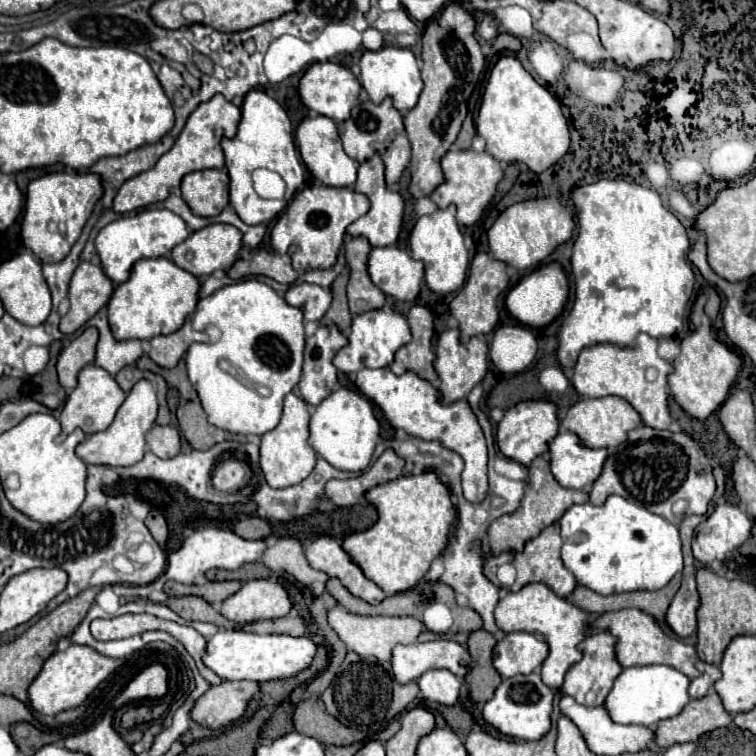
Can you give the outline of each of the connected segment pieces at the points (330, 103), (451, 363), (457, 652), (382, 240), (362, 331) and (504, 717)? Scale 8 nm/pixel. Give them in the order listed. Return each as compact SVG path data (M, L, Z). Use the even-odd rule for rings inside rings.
M314 63L302 75L298 91L300 91L302 103L308 109L316 111L318 115L330 117L330 119L334 119L338 123L338 121L344 121L346 117L350 117L352 107L358 105L360 83L354 77L354 73L350 69L346 69L346 67L342 67L342 65L336 65L336 63Z
M446 329L440 333L440 339L436 343L436 361L434 369L440 377L440 401L442 403L454 403L458 399L464 399L476 383L480 383L488 371L488 345L480 337L472 337L466 345L458 341L458 329Z
M428 641L428 643L410 643L396 645L392 649L392 671L398 683L416 681L422 673L430 669L448 669L458 677L464 677L472 659L470 653L456 641Z
M374 155L370 161L364 161L360 163L358 167L358 179L356 179L356 185L354 189L358 193L364 193L368 199L370 199L370 211L360 217L358 221L354 221L346 231L352 235L352 237L366 237L370 241L372 247L386 247L386 245L394 245L396 239L398 239L398 233L400 233L400 227L402 227L402 215L404 215L404 201L398 193L390 191L384 183L384 163L380 159L380 155Z
M376 309L376 311L368 311L362 315L356 315L350 327L350 335L348 335L348 345L338 351L338 355L334 357L334 365L338 371L342 373L356 373L358 369L364 367L388 367L394 359L394 353L410 343L412 335L410 335L410 327L406 323L406 319L400 313L394 311L386 311L386 309Z
M530 673L530 675L516 675L510 679L504 679L496 687L494 697L484 705L482 717L488 725L498 729L502 735L508 735L514 739L538 741L550 731L552 707L554 707L554 691L542 683L540 673Z

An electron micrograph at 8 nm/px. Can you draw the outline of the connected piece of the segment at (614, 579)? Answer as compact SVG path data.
M610 495L602 507L592 503L570 507L560 519L562 527L562 561L570 569L576 581L600 595L626 593L626 591L658 591L662 589L676 573L682 571L682 543L678 537L678 525L668 519L650 513L644 507L638 507L618 495Z

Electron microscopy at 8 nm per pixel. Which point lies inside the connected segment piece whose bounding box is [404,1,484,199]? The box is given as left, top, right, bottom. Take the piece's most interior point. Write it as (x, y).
(453, 60)

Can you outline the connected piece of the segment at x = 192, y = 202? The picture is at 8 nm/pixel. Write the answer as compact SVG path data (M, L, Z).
M226 169L192 171L182 179L182 199L200 217L216 217L228 207L228 173Z

